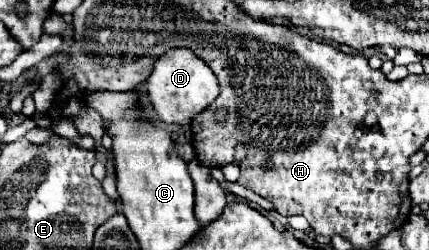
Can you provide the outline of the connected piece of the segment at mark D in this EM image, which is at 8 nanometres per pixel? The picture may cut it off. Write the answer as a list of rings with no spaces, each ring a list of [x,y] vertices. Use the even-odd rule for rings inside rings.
[[[174,47],[154,63],[152,75],[146,79],[146,91],[160,121],[188,125],[196,113],[204,111],[218,97],[220,87],[214,71],[200,57],[186,47]]]

